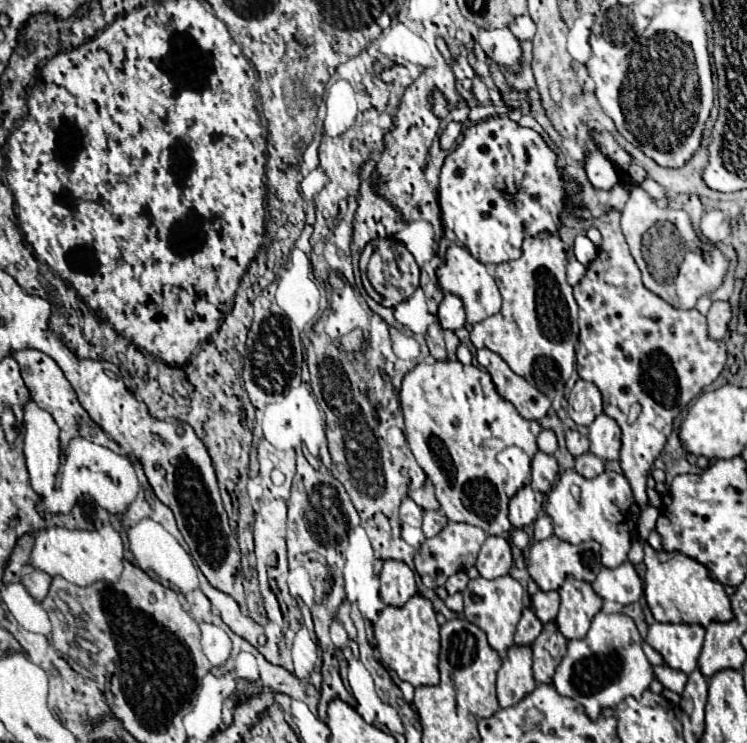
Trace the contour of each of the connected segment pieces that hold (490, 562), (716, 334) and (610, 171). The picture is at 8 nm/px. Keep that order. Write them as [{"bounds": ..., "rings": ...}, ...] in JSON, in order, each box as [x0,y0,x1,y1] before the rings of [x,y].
[{"bounds":[475,535,513,579],"rings":[[[489,535],[481,547],[481,553],[475,565],[481,577],[495,579],[495,577],[507,575],[511,565],[513,565],[513,557],[511,557],[509,541],[499,535]]]},{"bounds":[707,301,731,339],"rings":[[[715,301],[709,309],[707,323],[709,323],[709,335],[713,339],[723,339],[727,333],[727,325],[731,321],[731,305],[727,301]]]},{"bounds":[585,151,619,189],"rings":[[[587,151],[587,161],[585,161],[585,171],[587,177],[591,181],[593,187],[597,189],[611,189],[613,185],[619,183],[619,173],[613,167],[613,163],[609,163],[609,159],[605,159],[605,155],[601,155],[601,151]]]}]

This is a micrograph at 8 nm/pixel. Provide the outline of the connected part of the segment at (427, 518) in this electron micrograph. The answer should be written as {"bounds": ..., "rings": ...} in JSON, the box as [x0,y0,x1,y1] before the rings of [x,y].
{"bounds":[423,511,449,537],"rings":[[[425,511],[423,515],[423,531],[427,537],[435,537],[447,523],[449,519],[441,511]]]}

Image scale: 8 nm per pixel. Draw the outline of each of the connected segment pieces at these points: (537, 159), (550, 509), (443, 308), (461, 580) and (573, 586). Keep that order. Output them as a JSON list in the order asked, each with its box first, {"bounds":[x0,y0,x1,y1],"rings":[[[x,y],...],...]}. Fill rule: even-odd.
[{"bounds":[439,117,581,265],"rings":[[[489,117],[479,123],[469,125],[463,131],[463,141],[451,151],[441,167],[439,175],[439,205],[443,215],[443,225],[451,229],[461,245],[483,265],[499,265],[521,257],[521,243],[525,237],[537,237],[539,233],[557,233],[561,227],[561,213],[565,203],[581,191],[575,179],[565,179],[557,167],[557,155],[545,143],[545,139],[509,117]]]},{"bounds":[547,469,635,567],"rings":[[[567,469],[559,475],[555,487],[547,495],[547,513],[553,517],[555,535],[563,541],[569,541],[573,545],[581,541],[597,541],[601,543],[601,561],[605,567],[619,567],[627,561],[627,551],[631,545],[631,531],[627,527],[621,527],[621,523],[627,521],[627,515],[631,511],[631,503],[635,503],[629,481],[625,475],[615,471],[605,471],[595,479],[581,477],[575,469]],[[571,485],[577,485],[581,489],[581,497],[575,499],[571,495]]]},{"bounds":[439,293,465,331],"rings":[[[445,293],[441,305],[439,305],[439,323],[443,329],[451,329],[457,331],[465,325],[465,309],[463,309],[463,301],[453,295],[453,293]]]},{"bounds":[445,571,469,595],"rings":[[[457,571],[457,573],[453,573],[453,575],[447,579],[445,587],[447,587],[449,595],[451,595],[451,593],[457,593],[457,591],[463,591],[463,589],[467,587],[467,581],[469,581],[467,573],[465,573],[465,571]]]},{"bounds":[557,575,603,639],"rings":[[[569,575],[559,589],[561,607],[557,615],[557,627],[567,639],[583,639],[589,631],[593,617],[601,611],[603,599],[585,581]]]}]

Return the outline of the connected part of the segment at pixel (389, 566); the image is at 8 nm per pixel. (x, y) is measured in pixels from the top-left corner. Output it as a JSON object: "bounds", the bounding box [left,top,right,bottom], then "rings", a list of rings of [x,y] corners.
{"bounds":[381,561,417,607],"rings":[[[385,561],[381,571],[381,599],[385,605],[401,607],[417,593],[415,573],[403,561]]]}

